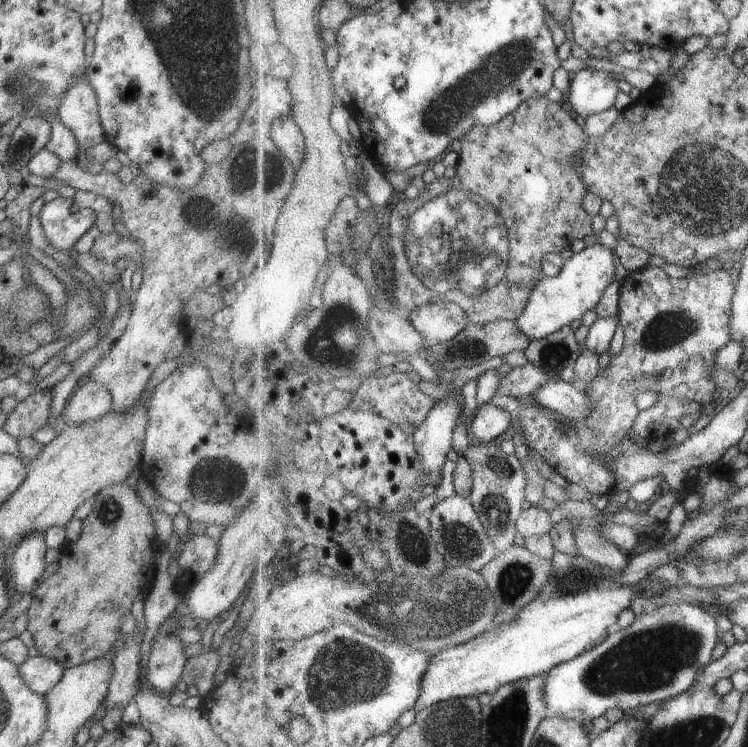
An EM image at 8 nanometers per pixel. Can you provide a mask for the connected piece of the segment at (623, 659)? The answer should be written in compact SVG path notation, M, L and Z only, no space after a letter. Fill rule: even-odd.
M684 602L656 607L651 614L644 614L626 630L616 630L604 643L580 654L568 662L555 666L547 673L544 700L550 717L564 716L574 720L592 721L605 716L610 709L632 710L656 702L666 702L687 693L694 686L698 672L714 660L714 650L720 642L718 616L704 606Z

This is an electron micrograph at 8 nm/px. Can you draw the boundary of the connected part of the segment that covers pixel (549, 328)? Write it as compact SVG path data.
M601 243L586 247L583 251L572 255L558 276L547 276L536 286L528 308L517 320L520 330L532 341L540 340L584 318L590 310L594 310L602 302L602 296L606 294L608 286L618 278L614 255L615 251Z

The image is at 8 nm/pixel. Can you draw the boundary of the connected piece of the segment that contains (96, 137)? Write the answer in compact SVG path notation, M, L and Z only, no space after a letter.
M80 76L76 84L66 90L57 113L76 137L81 150L87 150L107 140L100 124L96 93L87 76Z

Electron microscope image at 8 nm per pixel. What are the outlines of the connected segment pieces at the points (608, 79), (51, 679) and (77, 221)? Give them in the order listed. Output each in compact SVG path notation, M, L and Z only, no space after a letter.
M589 65L576 73L569 101L584 119L606 112L619 101L619 81L611 72Z
M42 655L28 657L24 664L18 666L24 684L38 694L44 695L60 682L65 669L56 658Z
M57 197L46 202L39 212L48 242L54 248L70 250L96 222L96 213L88 207L77 207L72 197Z

